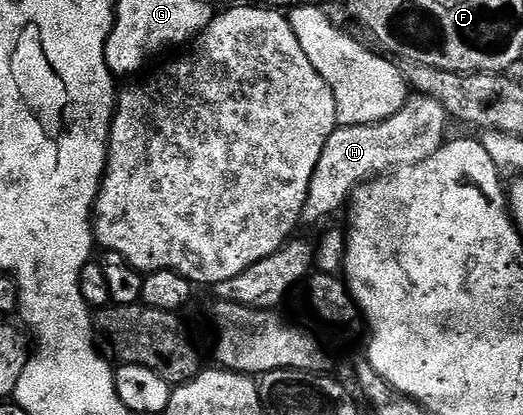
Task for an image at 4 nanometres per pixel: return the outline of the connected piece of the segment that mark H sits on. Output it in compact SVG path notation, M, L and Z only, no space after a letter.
M414 94L407 99L406 105L392 118L384 118L375 124L344 124L334 129L328 142L324 142L324 150L320 150L320 162L316 162L316 170L312 174L312 182L308 186L308 198L304 202L302 220L314 224L333 212L343 211L344 205L354 195L359 184L365 184L371 178L393 173L404 166L422 162L436 150L440 150L447 139L446 127L452 124L452 117L445 106L435 97Z

